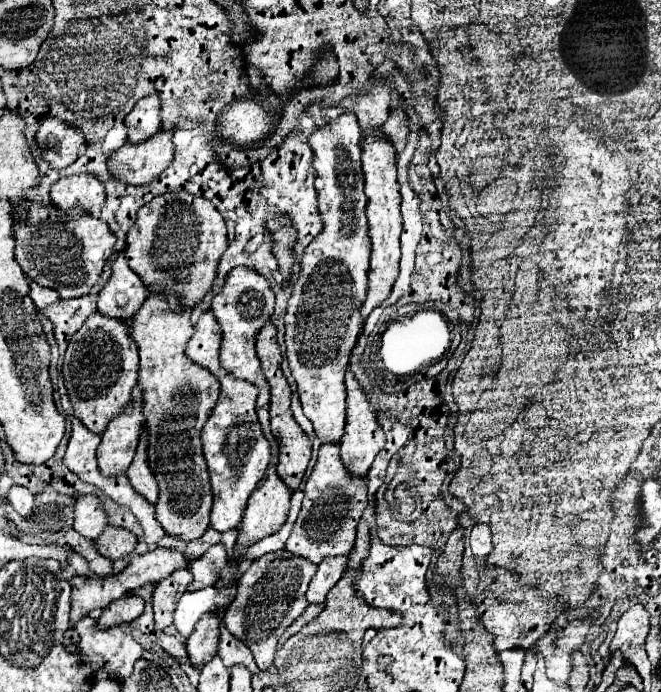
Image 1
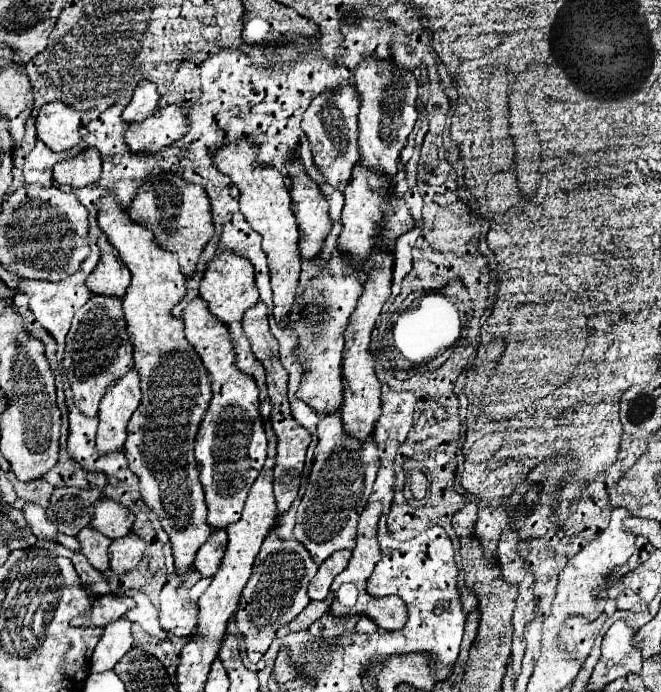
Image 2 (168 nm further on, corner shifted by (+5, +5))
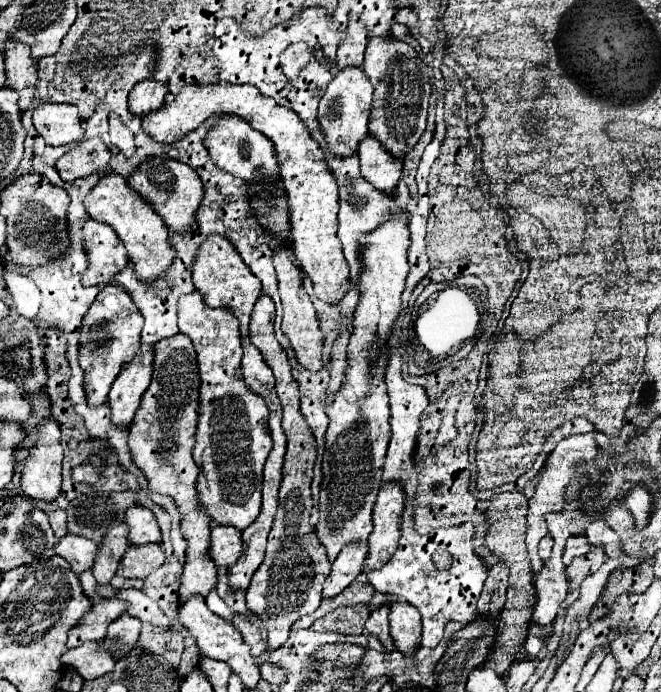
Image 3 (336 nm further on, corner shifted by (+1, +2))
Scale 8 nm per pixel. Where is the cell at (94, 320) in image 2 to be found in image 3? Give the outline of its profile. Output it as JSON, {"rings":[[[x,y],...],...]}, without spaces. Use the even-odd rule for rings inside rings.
{"rings":[[[107,284],[89,306],[83,324],[81,324],[81,342],[79,342],[79,366],[85,372],[85,396],[89,406],[101,406],[107,400],[111,384],[119,372],[133,362],[141,348],[141,328],[143,316],[129,298],[123,286]]]}

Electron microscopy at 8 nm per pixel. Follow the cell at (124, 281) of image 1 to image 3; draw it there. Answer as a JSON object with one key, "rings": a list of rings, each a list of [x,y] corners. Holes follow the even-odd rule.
{"rings":[[[89,220],[83,226],[89,268],[83,274],[83,286],[99,286],[115,282],[115,276],[129,264],[129,256],[115,230],[107,224]]]}

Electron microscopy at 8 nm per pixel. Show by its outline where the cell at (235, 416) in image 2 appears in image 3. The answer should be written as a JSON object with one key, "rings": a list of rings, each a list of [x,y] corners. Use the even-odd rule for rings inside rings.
{"rings":[[[195,290],[179,298],[179,332],[187,334],[195,344],[197,362],[199,362],[199,378],[201,378],[201,394],[199,394],[199,426],[197,426],[197,444],[193,448],[193,460],[201,468],[197,478],[199,500],[203,508],[209,512],[213,522],[219,526],[233,526],[245,530],[261,510],[261,484],[263,484],[263,466],[271,452],[271,436],[267,430],[267,404],[255,392],[245,388],[245,380],[241,376],[241,336],[239,336],[239,320],[225,308],[209,308],[203,302],[203,296]]]}

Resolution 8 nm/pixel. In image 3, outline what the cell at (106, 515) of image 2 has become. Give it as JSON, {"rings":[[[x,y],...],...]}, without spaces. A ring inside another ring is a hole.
{"rings":[[[143,506],[127,508],[123,522],[129,528],[129,542],[131,544],[161,542],[161,532],[159,532],[157,520],[149,508],[143,508]]]}

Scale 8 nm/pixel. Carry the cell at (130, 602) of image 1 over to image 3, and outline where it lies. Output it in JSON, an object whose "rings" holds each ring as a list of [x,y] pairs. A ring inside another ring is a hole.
{"rings":[[[105,598],[103,602],[93,604],[93,608],[69,630],[67,646],[75,648],[87,640],[103,640],[107,626],[127,612],[129,604],[119,598]]]}

